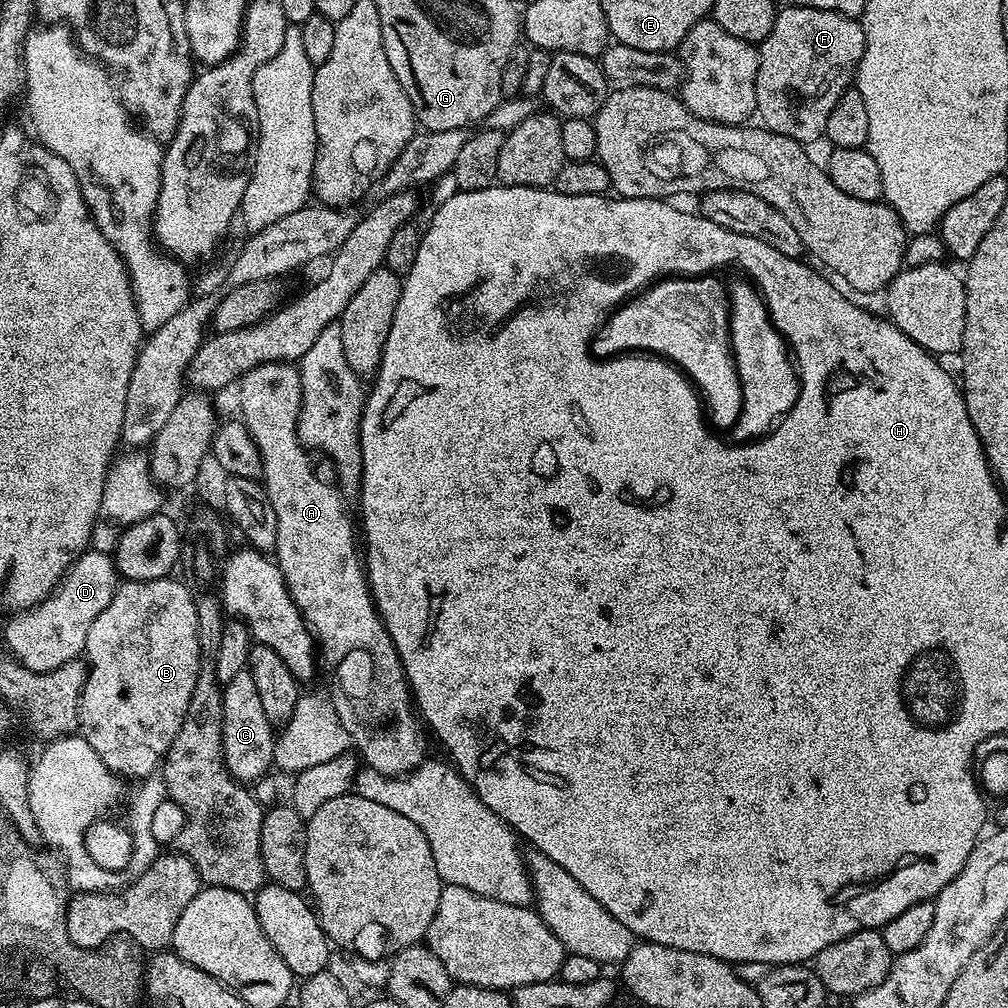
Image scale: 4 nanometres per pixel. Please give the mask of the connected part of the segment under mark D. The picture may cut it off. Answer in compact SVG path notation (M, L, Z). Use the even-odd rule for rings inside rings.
M84 551L70 565L49 596L41 604L17 611L16 617L4 628L7 651L30 671L44 673L55 671L64 663L80 660L84 656L86 634L94 626L94 618L110 606L118 587L116 561L104 552Z

